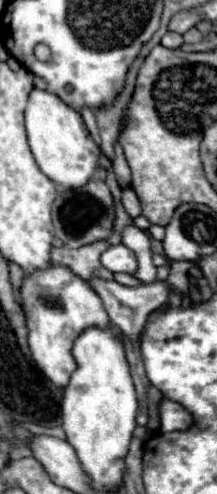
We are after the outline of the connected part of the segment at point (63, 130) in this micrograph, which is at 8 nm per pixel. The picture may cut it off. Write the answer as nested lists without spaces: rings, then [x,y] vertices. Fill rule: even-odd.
[[[33,89],[25,109],[25,127],[31,153],[43,175],[47,175],[59,189],[79,189],[89,183],[91,175],[99,167],[97,159],[101,149],[91,139],[81,115],[75,109],[61,103],[61,99],[53,93]]]

